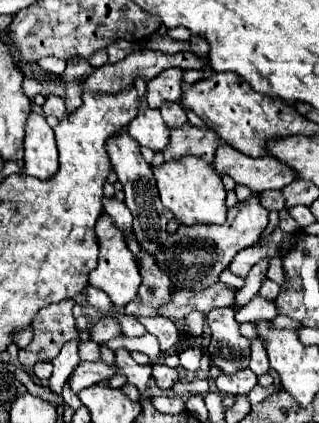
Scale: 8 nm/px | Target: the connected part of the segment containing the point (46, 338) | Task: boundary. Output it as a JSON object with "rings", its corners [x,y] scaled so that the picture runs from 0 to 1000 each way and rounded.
{"rings":[[[210,704],[179,719],[154,719],[103,752],[103,804],[85,823],[60,827],[60,856],[72,875],[97,879],[116,856],[160,856],[191,818],[216,804],[248,804],[248,780],[223,742],[235,709]]]}

